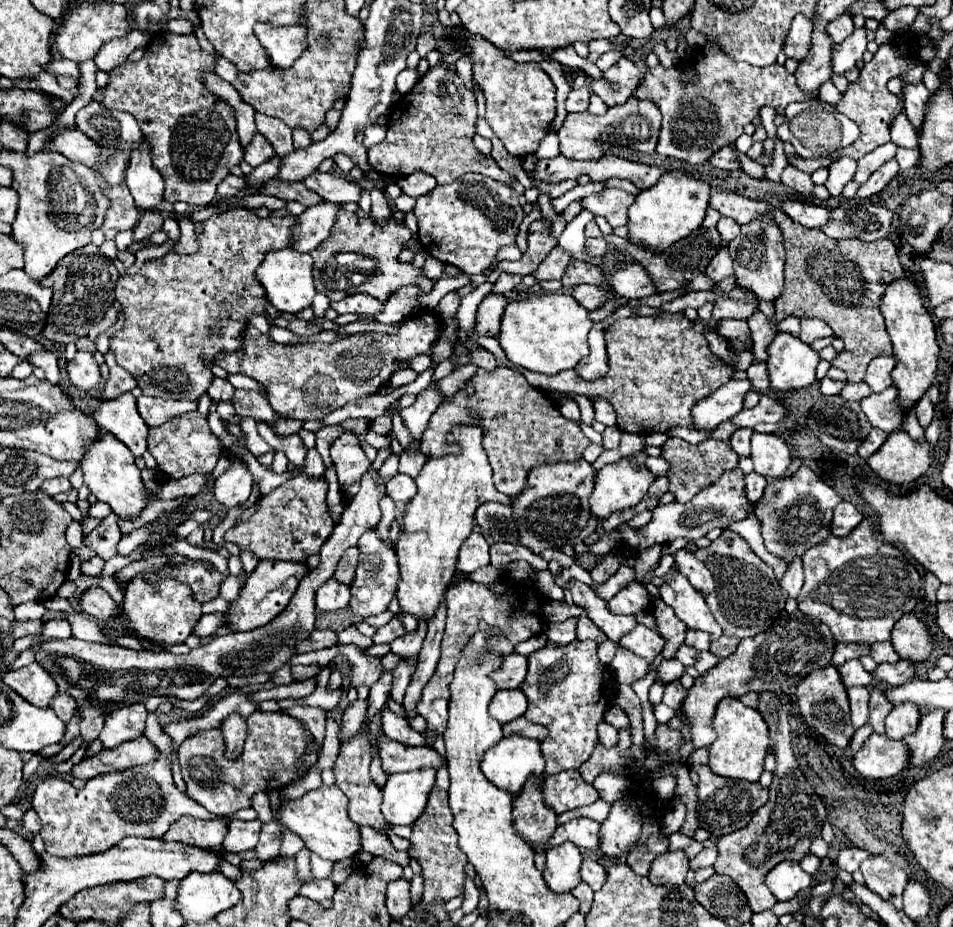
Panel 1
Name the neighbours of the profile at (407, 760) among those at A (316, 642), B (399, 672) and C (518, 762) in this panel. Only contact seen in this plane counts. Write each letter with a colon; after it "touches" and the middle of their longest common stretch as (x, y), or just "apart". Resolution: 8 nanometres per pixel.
A: apart
B: apart
C: apart

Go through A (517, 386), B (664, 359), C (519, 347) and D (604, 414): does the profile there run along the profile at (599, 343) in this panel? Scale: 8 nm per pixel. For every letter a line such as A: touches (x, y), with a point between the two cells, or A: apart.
A: apart
B: touches (608, 365)
C: touches (588, 346)
D: apart

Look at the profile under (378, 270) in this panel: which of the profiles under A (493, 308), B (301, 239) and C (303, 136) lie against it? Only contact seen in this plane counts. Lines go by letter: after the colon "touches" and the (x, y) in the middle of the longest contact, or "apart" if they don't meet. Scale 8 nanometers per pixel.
A: apart
B: touches (329, 233)
C: apart

